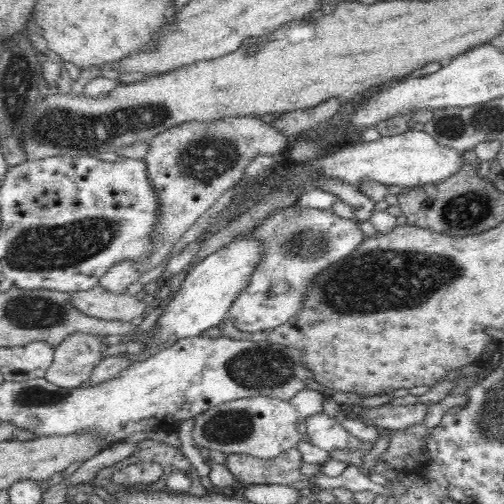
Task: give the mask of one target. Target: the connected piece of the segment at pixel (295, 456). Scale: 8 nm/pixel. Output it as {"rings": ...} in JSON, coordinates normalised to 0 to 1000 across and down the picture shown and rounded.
{"rings":[[[589,885],[528,913],[480,897],[446,901],[446,925],[486,962],[558,960],[587,970],[611,968],[615,950],[595,935],[595,917],[599,907]]]}

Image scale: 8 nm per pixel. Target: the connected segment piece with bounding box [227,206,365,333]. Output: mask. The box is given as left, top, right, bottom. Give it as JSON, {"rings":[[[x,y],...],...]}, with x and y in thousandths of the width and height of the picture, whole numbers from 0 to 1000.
{"rings":[[[583,409],[536,423],[484,466],[504,470],[520,486],[522,516],[450,627],[472,655],[500,661],[540,655],[595,619],[619,556],[655,532],[655,524],[687,516],[724,474],[710,438],[667,429],[659,415],[639,419]]]}

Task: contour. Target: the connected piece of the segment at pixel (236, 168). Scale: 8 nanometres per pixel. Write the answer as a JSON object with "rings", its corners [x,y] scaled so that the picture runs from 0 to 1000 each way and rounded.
{"rings":[[[452,230],[452,234],[437,234],[437,238],[417,238],[417,244],[389,244],[377,238],[367,244],[343,252],[337,260],[327,260],[321,268],[310,270],[300,278],[300,294],[294,308],[286,313],[290,331],[294,331],[294,353],[306,367],[306,383],[317,399],[315,431],[308,444],[308,454],[300,464],[304,488],[308,494],[300,500],[290,520],[256,520],[242,516],[234,524],[226,524],[204,550],[196,552],[194,567],[228,579],[230,583],[246,583],[254,575],[258,563],[266,563],[282,544],[300,538],[321,522],[329,508],[337,506],[337,496],[357,472],[361,464],[405,425],[425,409],[427,401],[460,373],[468,361],[476,359],[486,341],[488,331],[512,310],[542,310],[573,300],[583,272],[560,264],[560,258],[544,256],[540,248],[526,246],[516,230]]]}

